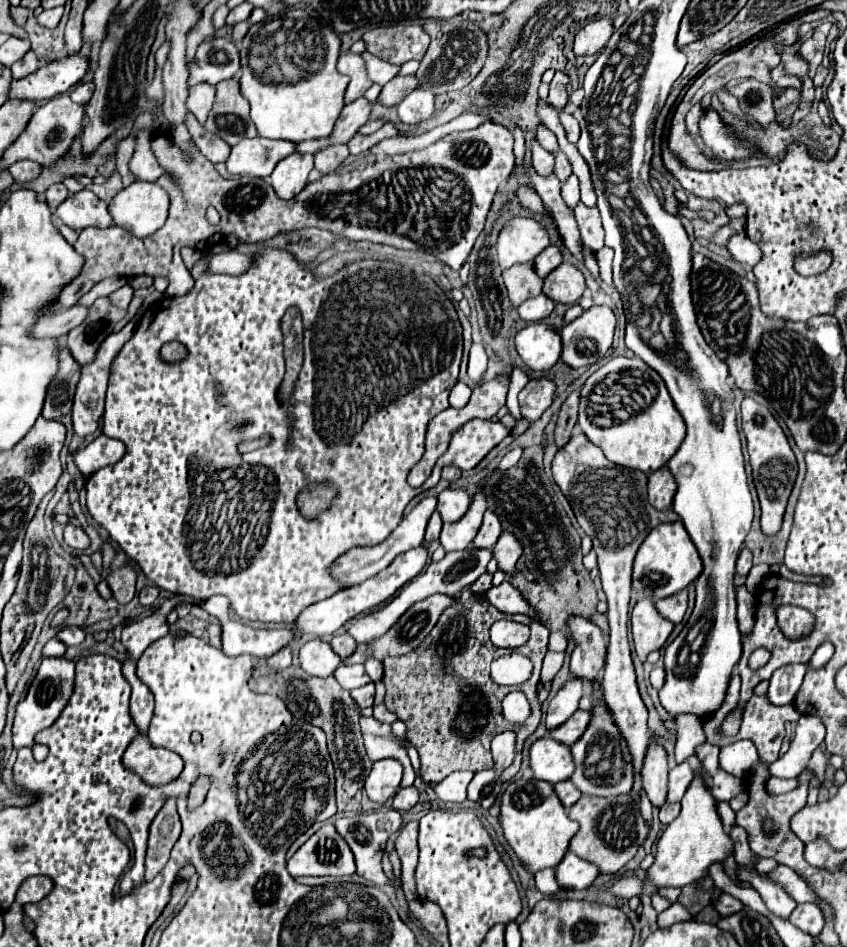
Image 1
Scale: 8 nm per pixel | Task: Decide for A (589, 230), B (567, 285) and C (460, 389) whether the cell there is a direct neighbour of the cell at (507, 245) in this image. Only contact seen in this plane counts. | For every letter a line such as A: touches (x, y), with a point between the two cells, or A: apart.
A: apart
B: apart
C: apart

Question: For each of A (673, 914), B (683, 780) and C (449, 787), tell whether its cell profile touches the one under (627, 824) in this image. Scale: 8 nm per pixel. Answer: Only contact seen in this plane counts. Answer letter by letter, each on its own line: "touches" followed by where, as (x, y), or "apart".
A: apart
B: apart
C: apart

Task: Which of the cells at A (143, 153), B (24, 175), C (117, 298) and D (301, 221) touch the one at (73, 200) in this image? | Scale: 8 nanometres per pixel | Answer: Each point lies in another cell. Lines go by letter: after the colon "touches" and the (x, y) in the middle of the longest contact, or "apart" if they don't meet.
A: apart
B: apart
C: apart
D: touches (96, 227)

